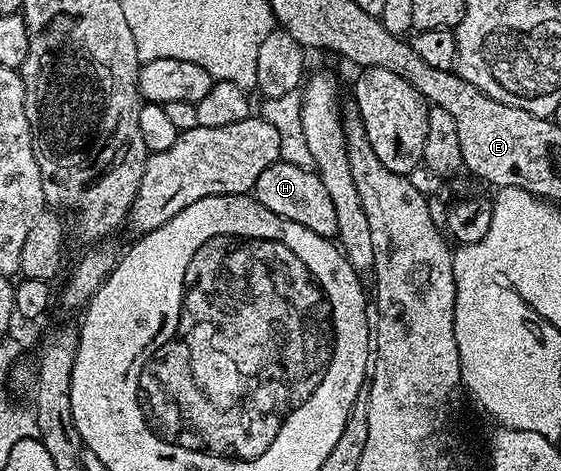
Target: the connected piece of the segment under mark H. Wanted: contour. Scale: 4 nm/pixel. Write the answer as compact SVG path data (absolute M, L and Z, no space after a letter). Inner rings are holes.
M279 161L268 165L260 177L256 177L256 185L252 192L264 209L284 217L288 221L296 221L296 225L304 225L304 229L312 229L312 233L320 233L320 237L334 239L336 229L336 208L332 205L332 197L328 197L328 189L324 189L324 181L317 170Z

